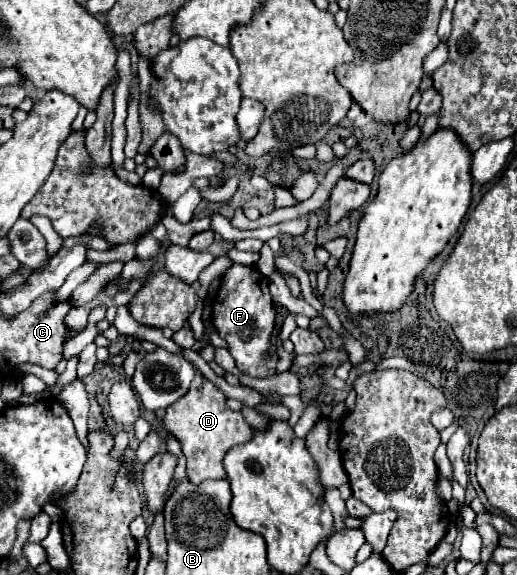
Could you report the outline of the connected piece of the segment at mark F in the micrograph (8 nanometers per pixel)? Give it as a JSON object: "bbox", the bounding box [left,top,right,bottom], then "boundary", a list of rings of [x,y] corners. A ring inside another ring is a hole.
{"bbox":[212,262,278,378],"boundary":[[[234,262],[222,276],[218,298],[212,304],[212,324],[218,334],[228,342],[228,350],[236,360],[236,368],[252,378],[270,378],[276,374],[278,356],[272,352],[270,338],[274,332],[276,308],[268,290],[268,278],[256,268]],[[218,318],[218,324],[216,324]]]}

